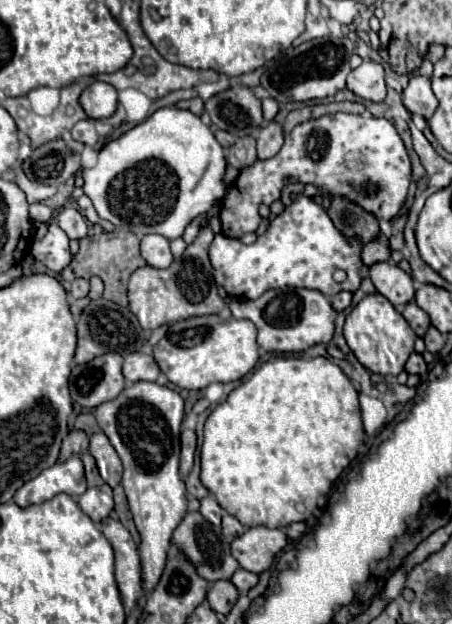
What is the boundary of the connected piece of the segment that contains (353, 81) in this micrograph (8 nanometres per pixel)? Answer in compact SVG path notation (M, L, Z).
M364 59L362 65L348 75L346 87L362 99L380 103L386 97L384 67L372 59Z

